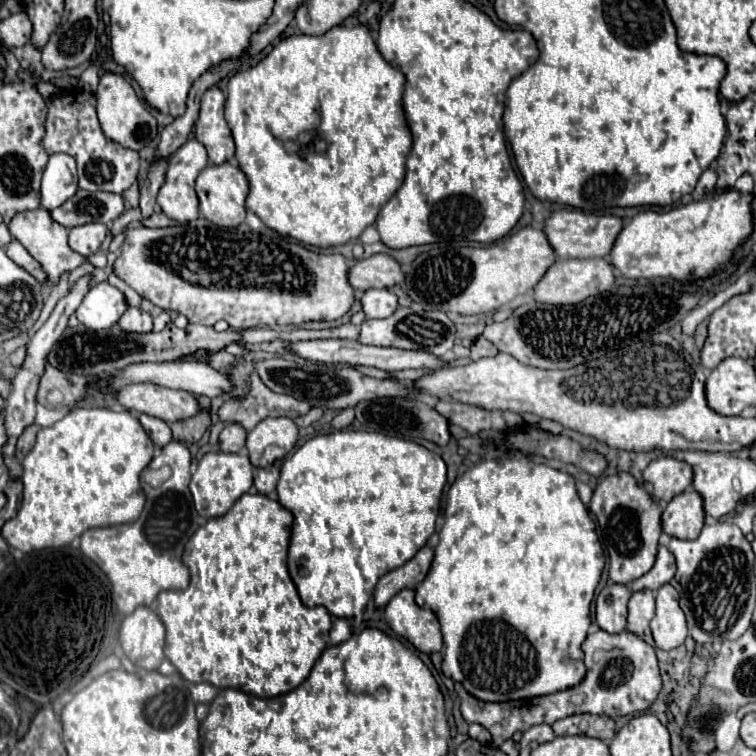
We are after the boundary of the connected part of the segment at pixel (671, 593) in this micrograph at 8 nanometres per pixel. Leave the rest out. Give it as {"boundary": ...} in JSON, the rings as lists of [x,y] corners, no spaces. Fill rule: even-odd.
{"boundary":[[[671,584],[657,590],[657,612],[651,620],[651,632],[661,650],[677,648],[687,638],[687,622],[679,606],[679,592]]]}

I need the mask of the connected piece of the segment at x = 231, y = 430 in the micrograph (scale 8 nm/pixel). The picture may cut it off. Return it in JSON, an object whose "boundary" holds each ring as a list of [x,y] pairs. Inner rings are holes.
{"boundary":[[[227,424],[219,434],[221,452],[239,452],[245,446],[247,432],[239,424]]]}

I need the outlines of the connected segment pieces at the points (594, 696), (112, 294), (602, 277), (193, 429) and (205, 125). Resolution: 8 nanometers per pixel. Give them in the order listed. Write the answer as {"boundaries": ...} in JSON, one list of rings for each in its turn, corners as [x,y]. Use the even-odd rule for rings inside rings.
{"boundaries":[[[[597,630],[595,634],[589,634],[585,638],[583,652],[585,652],[585,666],[587,666],[585,678],[577,686],[549,694],[549,696],[537,696],[537,698],[513,700],[513,702],[481,702],[479,698],[473,698],[457,682],[455,690],[461,698],[463,718],[469,724],[479,722],[481,726],[485,726],[493,736],[493,744],[501,744],[507,738],[511,738],[515,732],[525,732],[535,724],[553,724],[555,720],[561,720],[573,714],[587,712],[587,714],[605,714],[609,718],[619,718],[633,712],[643,712],[653,704],[653,700],[661,690],[657,656],[655,656],[655,650],[647,642],[643,642],[639,636],[631,632],[609,634],[609,632]]],[[[101,282],[85,294],[75,314],[79,322],[85,324],[87,328],[105,330],[109,326],[115,326],[125,310],[127,310],[127,300],[123,292],[119,292],[109,282]]],[[[587,258],[587,260],[555,260],[553,266],[533,288],[533,298],[545,304],[577,304],[593,296],[593,286],[597,292],[605,292],[615,284],[613,266],[605,258]]],[[[201,410],[201,412],[197,412],[197,414],[191,416],[191,418],[173,422],[173,424],[171,424],[171,430],[173,430],[173,438],[175,438],[175,440],[185,442],[185,444],[191,444],[191,442],[199,442],[201,436],[205,434],[205,430],[207,430],[209,426],[211,426],[209,412]]],[[[213,86],[201,98],[201,114],[195,122],[195,136],[207,148],[213,164],[223,164],[235,156],[235,144],[231,130],[223,116],[225,96]]]]}

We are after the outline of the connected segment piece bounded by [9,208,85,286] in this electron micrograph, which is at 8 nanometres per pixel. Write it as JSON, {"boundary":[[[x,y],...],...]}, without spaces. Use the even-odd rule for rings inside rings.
{"boundary":[[[29,210],[29,212],[21,212],[17,214],[11,224],[9,224],[9,232],[27,248],[27,252],[41,264],[41,270],[45,270],[45,284],[47,286],[55,286],[61,278],[61,274],[75,270],[77,266],[81,266],[85,262],[85,258],[77,252],[73,252],[67,244],[67,234],[69,230],[65,226],[61,226],[59,222],[53,222],[53,218],[49,218],[49,210]]]}

